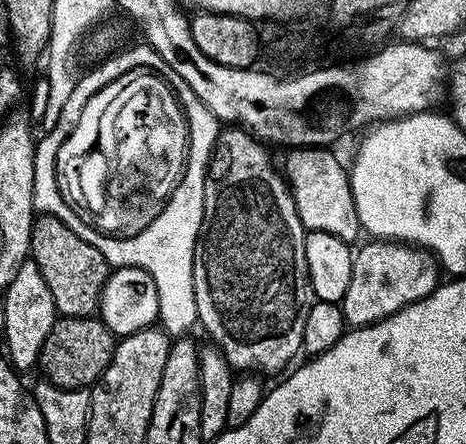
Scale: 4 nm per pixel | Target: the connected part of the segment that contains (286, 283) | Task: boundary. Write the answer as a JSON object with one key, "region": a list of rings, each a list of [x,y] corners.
{"region":[[[244,129],[220,132],[206,173],[203,221],[193,254],[197,323],[205,326],[230,367],[241,373],[284,372],[302,350],[303,325],[307,325],[307,313],[315,301],[305,256],[307,232],[286,176],[272,167],[268,150],[262,140]]]}

